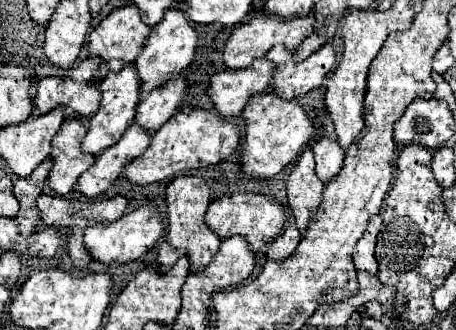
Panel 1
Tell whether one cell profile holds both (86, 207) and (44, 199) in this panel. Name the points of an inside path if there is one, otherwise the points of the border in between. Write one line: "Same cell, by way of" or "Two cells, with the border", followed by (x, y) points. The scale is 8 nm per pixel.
Same cell, by way of (49, 213)

